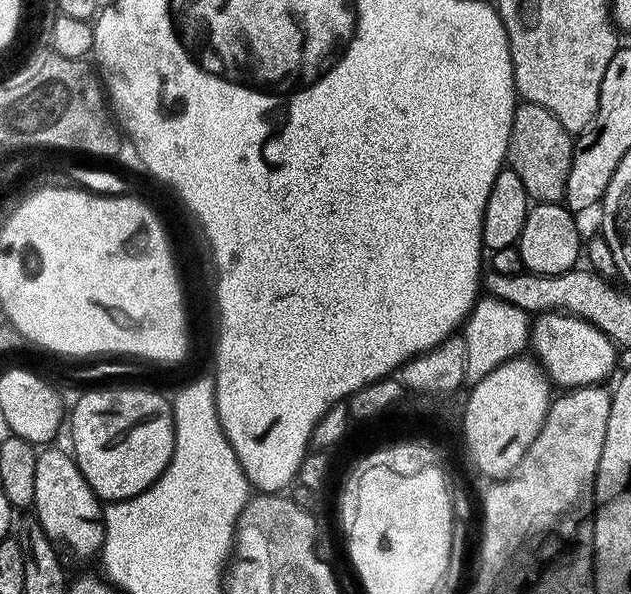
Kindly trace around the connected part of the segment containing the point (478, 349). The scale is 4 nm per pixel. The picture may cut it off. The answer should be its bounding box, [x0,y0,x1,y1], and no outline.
[460,293,531,384]

